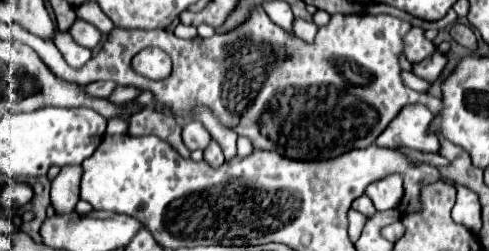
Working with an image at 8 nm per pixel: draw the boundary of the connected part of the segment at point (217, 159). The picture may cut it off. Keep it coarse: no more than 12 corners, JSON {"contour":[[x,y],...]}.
{"contour":[[215,139],[205,147],[205,161],[213,167],[225,161],[223,151]]}

